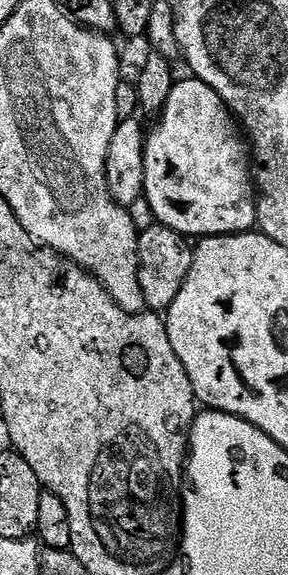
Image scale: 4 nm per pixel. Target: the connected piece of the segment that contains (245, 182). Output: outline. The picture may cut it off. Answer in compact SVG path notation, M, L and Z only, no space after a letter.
M186 78L187 80L176 79L169 93L169 100L165 102L165 106L157 119L154 121L155 129L148 131L145 136L143 146L143 157L145 158L145 178L143 179L143 200L145 204L151 207L151 212L155 215L154 219L158 223L169 227L175 232L179 232L183 238L202 238L205 236L234 236L241 232L250 232L256 227L257 217L255 214L255 206L257 203L257 189L253 183L253 160L249 155L249 144L245 139L244 133L241 131L240 125L237 123L230 110L223 105L223 99L217 94L217 90L213 90L209 86L205 86L205 82L194 78Z

